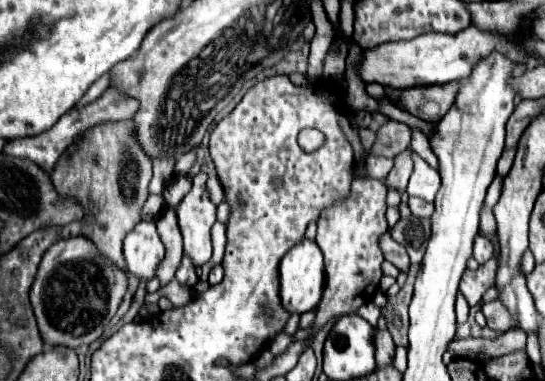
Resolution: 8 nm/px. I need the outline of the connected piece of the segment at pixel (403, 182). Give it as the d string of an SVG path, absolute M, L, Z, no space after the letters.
M411 150L401 152L395 158L395 166L389 172L389 176L385 178L385 186L387 190L397 190L397 192L405 192L407 188L407 180L413 172L413 160L411 160Z

